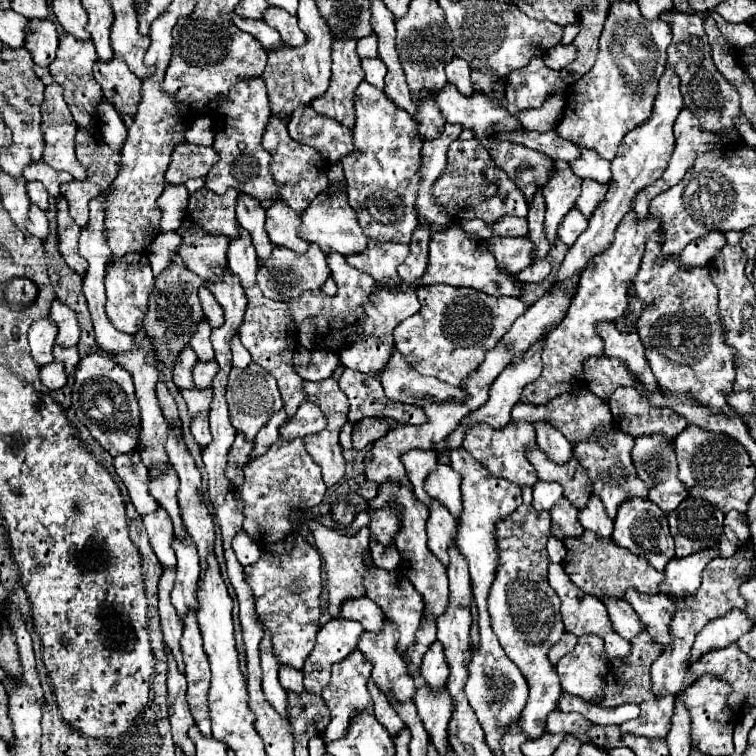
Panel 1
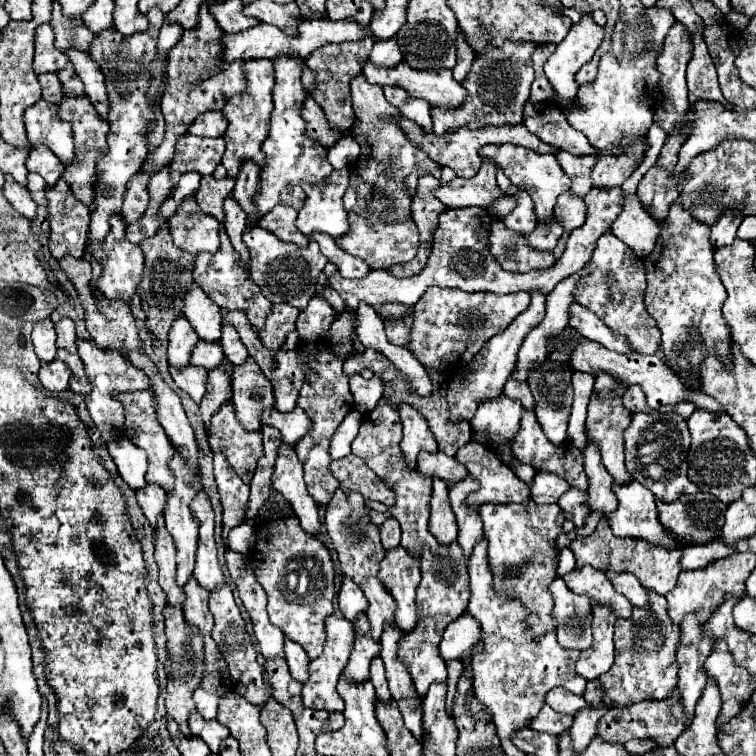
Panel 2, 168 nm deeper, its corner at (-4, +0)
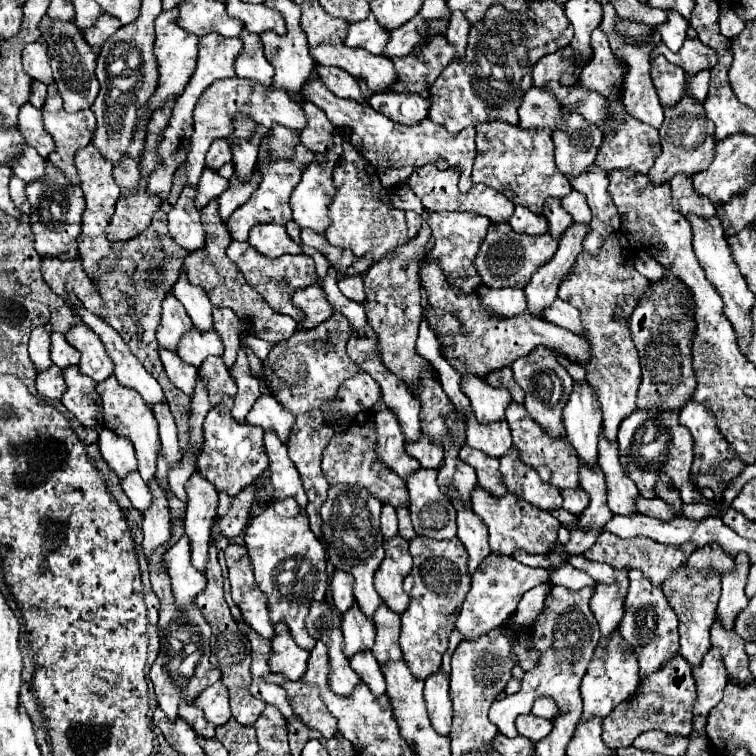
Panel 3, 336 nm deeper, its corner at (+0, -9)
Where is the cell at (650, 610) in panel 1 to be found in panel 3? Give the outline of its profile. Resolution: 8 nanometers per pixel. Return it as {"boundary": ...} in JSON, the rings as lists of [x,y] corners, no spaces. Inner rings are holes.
{"boundary":[[[571,556],[569,562],[571,562],[575,568],[583,570],[585,574],[589,574],[591,578],[595,578],[599,584],[617,584],[617,580],[615,580],[615,570],[613,570],[609,564],[589,562],[589,560],[585,560],[583,556],[575,556],[575,558]]]}

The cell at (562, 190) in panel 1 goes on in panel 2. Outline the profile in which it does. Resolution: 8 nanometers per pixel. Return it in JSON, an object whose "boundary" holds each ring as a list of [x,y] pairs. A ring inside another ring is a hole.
{"boundary":[[[557,151],[557,161],[573,181],[571,191],[577,197],[585,197],[589,193],[589,189],[593,187],[593,181],[589,179],[589,175],[597,163],[597,155],[577,157],[577,155],[569,155],[567,151]]]}

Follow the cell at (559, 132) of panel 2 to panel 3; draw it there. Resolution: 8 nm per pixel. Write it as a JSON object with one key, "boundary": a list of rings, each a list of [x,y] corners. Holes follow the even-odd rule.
{"boundary":[[[533,86],[527,94],[525,100],[519,108],[519,126],[523,130],[535,130],[535,128],[549,128],[551,132],[555,130],[565,130],[567,124],[561,116],[561,108],[555,102],[553,94],[549,90]]]}

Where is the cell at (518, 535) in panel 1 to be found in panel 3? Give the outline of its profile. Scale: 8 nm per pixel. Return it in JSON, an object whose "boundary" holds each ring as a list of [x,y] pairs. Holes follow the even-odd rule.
{"boundary":[[[477,488],[477,492],[473,492],[473,512],[485,522],[489,530],[489,546],[493,554],[511,556],[511,558],[515,550],[525,550],[527,554],[545,554],[557,544],[557,530],[561,522],[553,514],[541,512],[539,508],[525,504],[525,500],[517,500],[517,496],[513,494],[503,498],[493,498],[485,496],[485,492]]]}

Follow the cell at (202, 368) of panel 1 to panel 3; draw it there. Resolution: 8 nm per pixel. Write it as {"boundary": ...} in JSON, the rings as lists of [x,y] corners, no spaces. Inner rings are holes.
{"boundary":[[[191,328],[189,334],[181,338],[181,344],[177,348],[177,356],[191,366],[201,366],[205,358],[221,356],[221,352],[223,352],[223,344],[215,330],[201,334],[195,328]]]}

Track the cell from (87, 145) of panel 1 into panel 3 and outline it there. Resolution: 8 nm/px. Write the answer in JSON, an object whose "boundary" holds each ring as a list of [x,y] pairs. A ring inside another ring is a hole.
{"boundary":[[[51,84],[49,90],[47,90],[47,100],[45,100],[45,106],[43,106],[43,124],[45,124],[45,130],[53,136],[55,140],[55,150],[53,154],[49,156],[49,162],[53,164],[53,168],[61,170],[65,174],[65,178],[71,182],[71,184],[79,184],[77,180],[77,168],[75,168],[75,154],[77,150],[85,148],[93,134],[95,134],[95,116],[91,110],[81,110],[81,112],[75,112],[75,114],[69,114],[65,112],[63,108],[63,100],[61,100],[61,94],[57,92],[57,86]]]}

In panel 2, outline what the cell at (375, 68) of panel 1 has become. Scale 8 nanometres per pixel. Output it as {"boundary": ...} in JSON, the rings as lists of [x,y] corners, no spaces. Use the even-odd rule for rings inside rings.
{"boundary":[[[397,37],[385,39],[385,41],[375,41],[373,51],[371,51],[371,63],[383,65],[383,67],[393,67],[401,63],[401,49],[397,47]]]}

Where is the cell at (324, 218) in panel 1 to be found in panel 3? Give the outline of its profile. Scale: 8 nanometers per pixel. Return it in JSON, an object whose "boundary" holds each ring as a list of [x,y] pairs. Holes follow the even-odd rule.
{"boundary":[[[335,146],[333,152],[325,152],[325,154],[315,154],[313,164],[309,164],[309,168],[305,170],[305,176],[301,176],[301,184],[297,184],[297,188],[293,190],[291,196],[291,210],[293,210],[293,222],[305,230],[313,230],[317,234],[325,234],[325,230],[331,226],[331,218],[329,218],[329,204],[335,198],[335,184],[333,184],[333,168],[337,158],[341,156],[341,146]]]}

